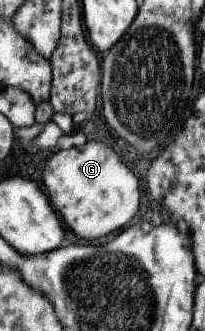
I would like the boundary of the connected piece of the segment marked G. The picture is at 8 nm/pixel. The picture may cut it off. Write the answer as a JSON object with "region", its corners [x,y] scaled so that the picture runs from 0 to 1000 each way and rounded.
{"region":[[[439,426],[400,444],[283,453],[234,471],[210,505],[205,559],[254,631],[317,692],[410,728],[517,716],[595,692],[673,637],[673,547],[537,447]]]}

